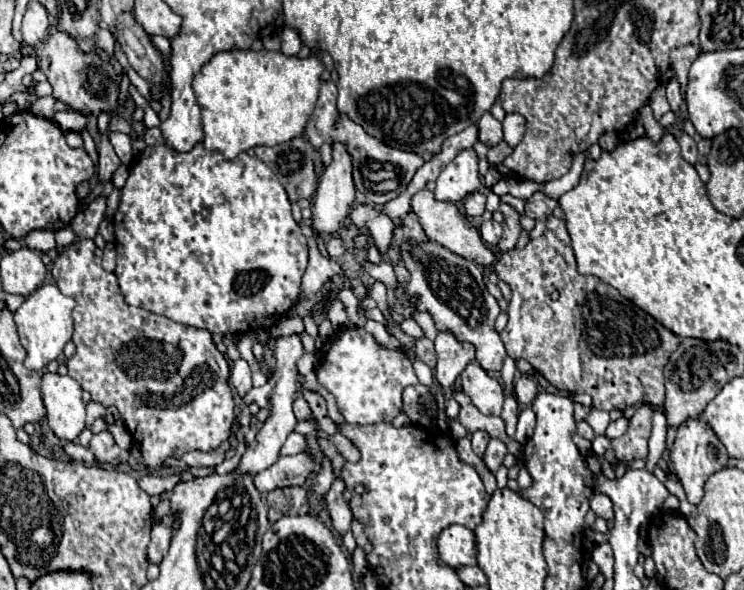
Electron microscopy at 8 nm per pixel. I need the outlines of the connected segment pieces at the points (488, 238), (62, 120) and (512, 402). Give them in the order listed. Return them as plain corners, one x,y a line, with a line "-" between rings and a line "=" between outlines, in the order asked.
484,221
480,227
480,235
488,245
496,245
502,235
502,225
496,221
=
66,109
66,111
58,111
56,115
54,115
54,121
58,123
58,127
62,129
62,131
80,131
80,129
84,129
86,127
86,115
82,115
82,113
76,113
76,111
72,111
72,109
=
506,399
504,401
504,409
502,409
502,415
500,415
506,423
506,433
510,439
514,439
516,433
516,421
518,421
518,403
516,399

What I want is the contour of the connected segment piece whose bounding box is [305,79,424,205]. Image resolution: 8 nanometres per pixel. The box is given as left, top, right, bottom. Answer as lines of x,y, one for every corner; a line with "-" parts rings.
332,79
322,81
318,103
316,103
305,129
306,139
316,149
320,149
322,143
332,143
332,141
346,143
346,147
352,155
352,161
354,161
354,183
356,183
356,189
364,195
364,199
374,205
384,205
384,203
396,199
410,185
412,177
416,175
416,169
420,169
420,165
424,165
424,159
416,153
392,149
392,147
384,145
382,141
366,135
364,129
360,125
356,125
354,121
350,121
348,117
340,117
336,111
336,95
338,95
336,83

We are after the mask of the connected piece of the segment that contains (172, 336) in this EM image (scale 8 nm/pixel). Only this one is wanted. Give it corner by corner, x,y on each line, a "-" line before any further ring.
76,241
52,265
52,277
58,289
76,301
74,307
74,345
76,353
68,359
68,375
92,395
92,401
108,407
114,405
122,423
130,431
134,445
142,453
142,465
160,469
168,457
180,459
188,451
214,451
228,441
234,421
232,389
228,385
230,367
216,349
212,335
204,329
186,327
168,317
146,309
130,307
120,293
114,273
102,269
100,257
94,255
94,241

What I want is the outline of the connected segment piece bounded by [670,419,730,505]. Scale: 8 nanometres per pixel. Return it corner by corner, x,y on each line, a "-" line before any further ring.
688,419
678,427
678,435
674,445
670,447
670,465
674,475
678,477
678,481
682,483
686,497
692,505
698,505
702,499
702,487
706,483
706,479
724,469
728,463
728,451
724,449
724,445
720,443
720,439
716,437
716,433
710,429
710,425
704,419

